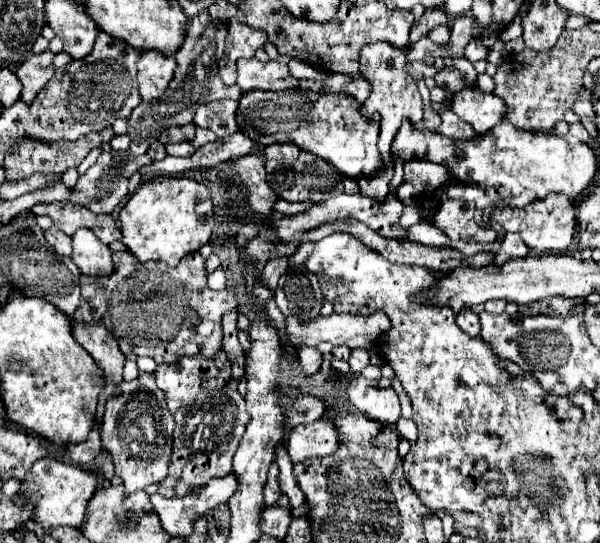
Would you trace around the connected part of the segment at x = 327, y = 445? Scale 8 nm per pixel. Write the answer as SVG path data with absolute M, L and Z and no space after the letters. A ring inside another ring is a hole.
M319 419L309 425L297 425L289 431L287 453L293 463L331 455L337 447L337 431L331 423L327 423L327 419Z

